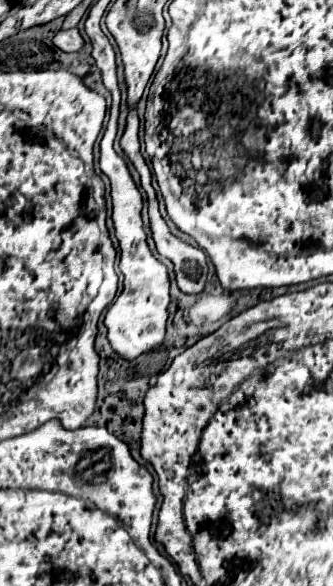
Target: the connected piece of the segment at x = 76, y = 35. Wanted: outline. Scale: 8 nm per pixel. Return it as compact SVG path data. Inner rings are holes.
M69 28L69 30L61 30L55 34L53 38L55 46L61 48L63 52L79 52L83 48L83 36L79 32L79 28Z

